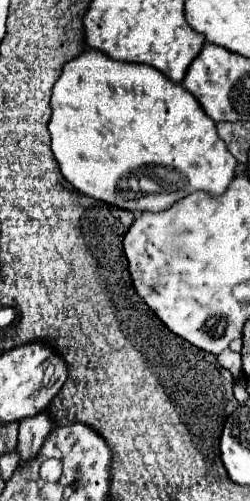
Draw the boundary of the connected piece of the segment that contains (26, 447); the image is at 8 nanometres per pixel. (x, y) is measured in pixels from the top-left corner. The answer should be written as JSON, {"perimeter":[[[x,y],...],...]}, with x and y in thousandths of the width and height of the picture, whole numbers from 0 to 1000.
{"perimeter":[[[180,820],[164,828],[140,828],[140,832],[116,832],[100,840],[84,840],[84,852],[76,852],[76,888],[68,888],[68,900],[76,900],[76,928],[100,928],[116,916],[148,912],[180,872],[196,868],[204,860],[204,832],[180,828]]]}

